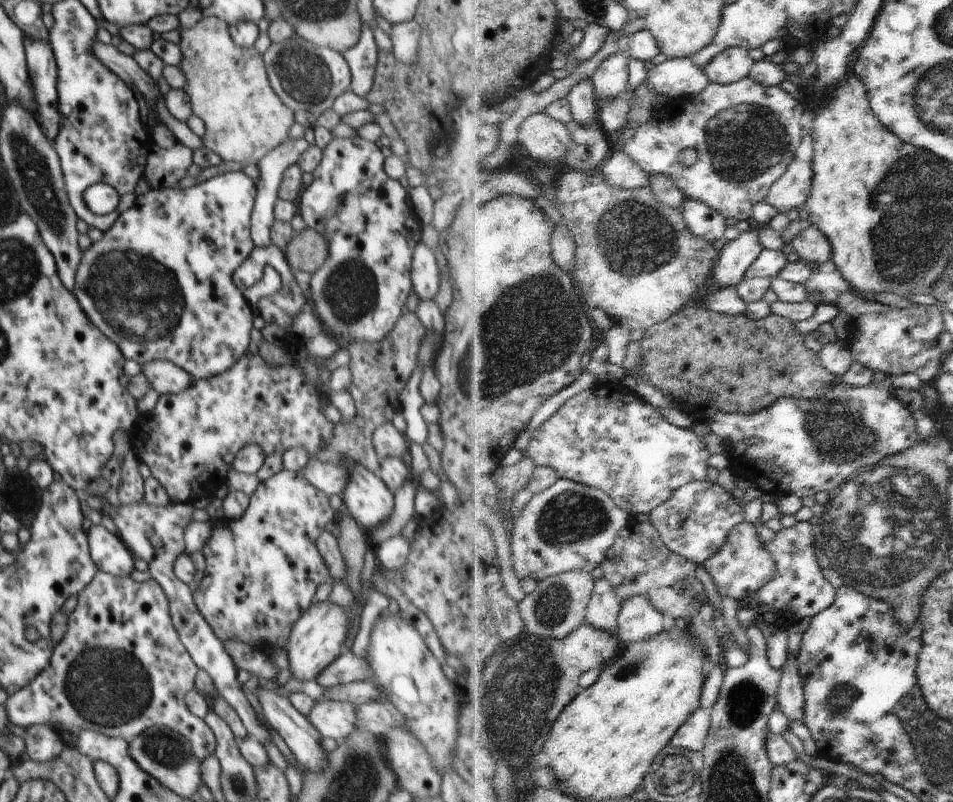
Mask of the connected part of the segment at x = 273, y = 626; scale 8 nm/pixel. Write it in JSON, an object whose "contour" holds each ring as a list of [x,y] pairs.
{"contour":[[[282,470],[267,480],[260,481],[257,490],[249,498],[249,507],[242,515],[242,518],[233,521],[223,519],[216,523],[213,528],[212,537],[201,549],[206,561],[204,568],[205,575],[197,586],[197,589],[193,592],[193,599],[200,614],[206,619],[206,622],[210,625],[210,628],[212,628],[214,634],[216,634],[223,643],[238,640],[258,650],[262,650],[262,648],[268,644],[283,649],[287,646],[295,622],[308,610],[308,607],[312,605],[312,598],[314,598],[318,587],[331,578],[329,568],[326,566],[320,551],[315,550],[318,537],[322,534],[324,528],[326,528],[326,524],[334,518],[334,510],[330,507],[328,498],[329,496],[325,492],[313,487],[302,473]]]}

